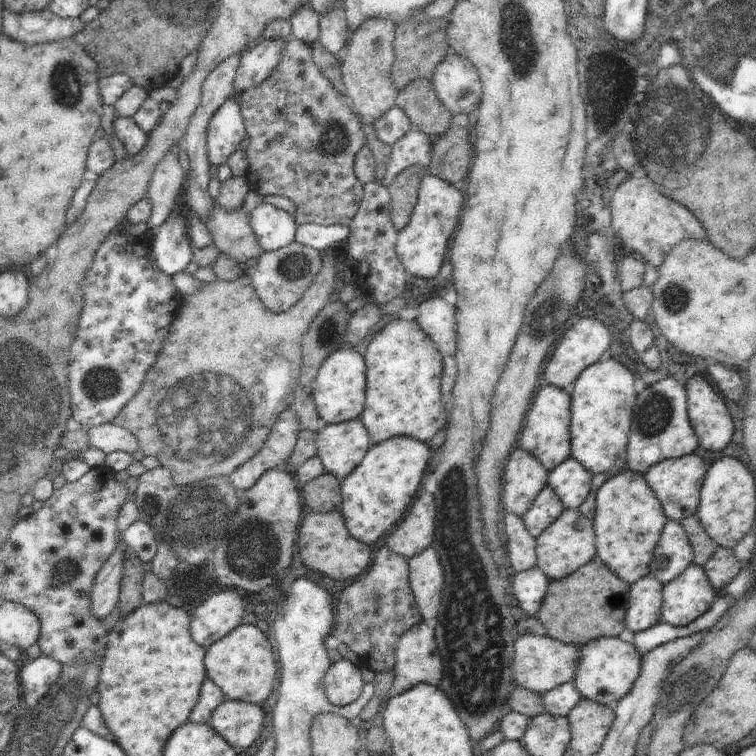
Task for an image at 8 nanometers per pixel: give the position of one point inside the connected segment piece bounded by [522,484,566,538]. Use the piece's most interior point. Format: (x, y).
(547, 507)

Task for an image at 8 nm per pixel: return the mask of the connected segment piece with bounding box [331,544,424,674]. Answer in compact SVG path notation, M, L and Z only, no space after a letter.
M381 544L365 576L347 586L334 604L335 625L331 634L347 644L374 674L395 668L395 652L400 637L424 620L409 588L408 559Z

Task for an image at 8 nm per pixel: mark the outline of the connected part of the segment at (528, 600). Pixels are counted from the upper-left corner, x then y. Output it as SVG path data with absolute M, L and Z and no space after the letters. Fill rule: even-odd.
M537 566L515 574L514 596L528 617L537 615L551 581Z

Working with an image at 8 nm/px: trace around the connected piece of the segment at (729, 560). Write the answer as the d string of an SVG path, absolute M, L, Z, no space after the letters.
M718 547L710 560L703 564L703 569L714 590L719 591L726 588L747 564L736 558L733 549Z

